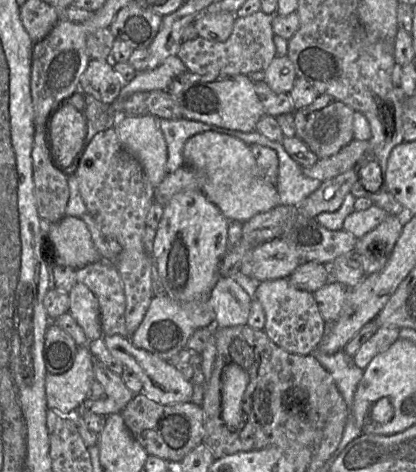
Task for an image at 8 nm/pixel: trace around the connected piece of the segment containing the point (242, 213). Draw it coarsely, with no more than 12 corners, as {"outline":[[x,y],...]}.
{"outline":[[206,131],[185,164],[232,222],[279,204],[250,145]]}

